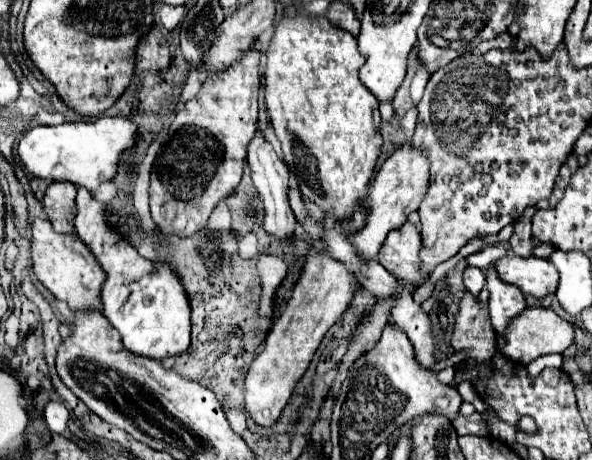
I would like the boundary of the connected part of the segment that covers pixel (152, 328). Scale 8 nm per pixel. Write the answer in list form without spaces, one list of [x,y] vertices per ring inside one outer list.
[[[87,187],[77,189],[77,219],[75,219],[75,231],[79,239],[93,251],[97,261],[101,263],[103,271],[107,273],[107,281],[103,287],[103,315],[113,323],[113,327],[121,333],[123,345],[127,351],[133,351],[137,355],[145,355],[151,359],[165,359],[171,355],[179,355],[187,351],[189,337],[191,337],[191,307],[185,293],[185,287],[181,285],[177,273],[167,263],[155,263],[137,253],[137,249],[131,245],[131,241],[115,231],[115,227],[107,225],[105,219],[107,205],[97,201]]]

